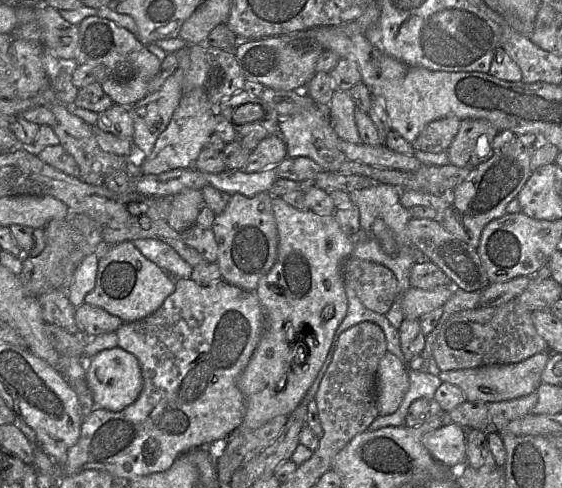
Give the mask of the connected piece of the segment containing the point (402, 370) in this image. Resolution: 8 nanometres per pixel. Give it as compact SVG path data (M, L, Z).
M387 351L379 362L376 379L376 403L380 416L396 412L408 387L408 364Z

